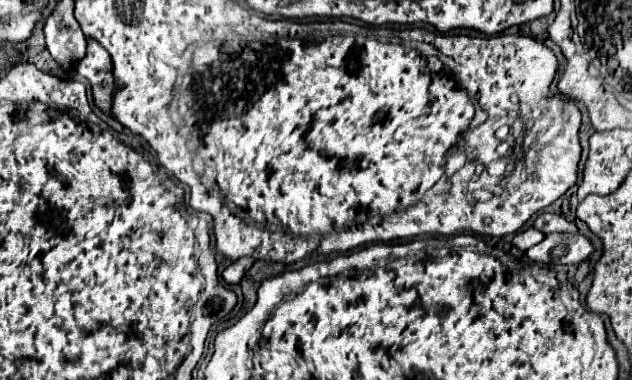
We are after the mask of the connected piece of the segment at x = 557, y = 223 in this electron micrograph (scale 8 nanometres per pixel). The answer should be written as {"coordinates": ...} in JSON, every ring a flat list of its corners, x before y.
{"coordinates":[[542,213,536,217,534,221,534,227,538,231,544,231,544,235,548,233,556,233,556,231,562,231,562,233,576,233,576,225,568,219,564,219,562,215,556,215,556,213]]}

